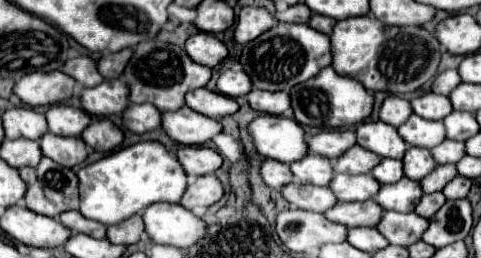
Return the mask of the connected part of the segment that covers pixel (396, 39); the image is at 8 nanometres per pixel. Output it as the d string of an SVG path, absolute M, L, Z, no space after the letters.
M349 17L335 25L331 35L333 69L339 75L357 79L367 91L405 95L417 91L439 71L443 47L423 27L387 27L377 17Z

